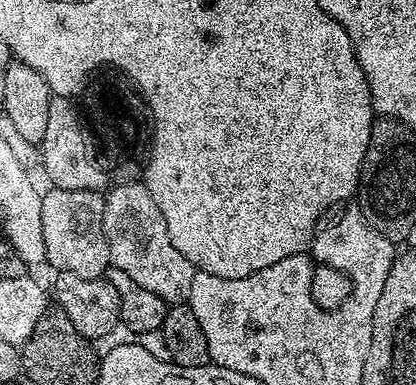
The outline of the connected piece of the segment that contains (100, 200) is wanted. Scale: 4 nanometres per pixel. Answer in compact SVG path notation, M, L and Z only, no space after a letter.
M50 188L42 194L40 204L40 224L44 224L44 252L46 262L54 265L55 271L73 272L76 276L84 276L84 280L92 280L105 275L110 266L110 253L108 252L108 240L104 236L104 204L105 197L96 192L76 192L68 188L59 190Z

